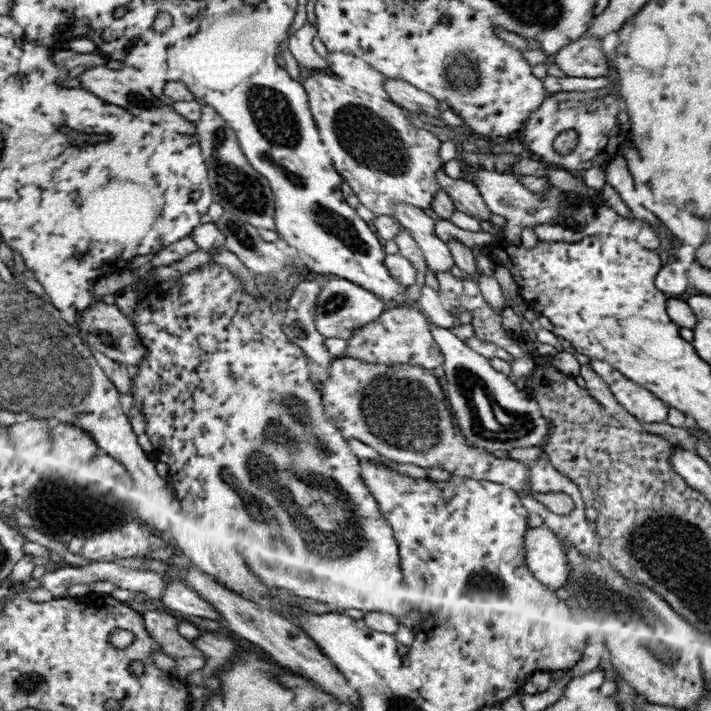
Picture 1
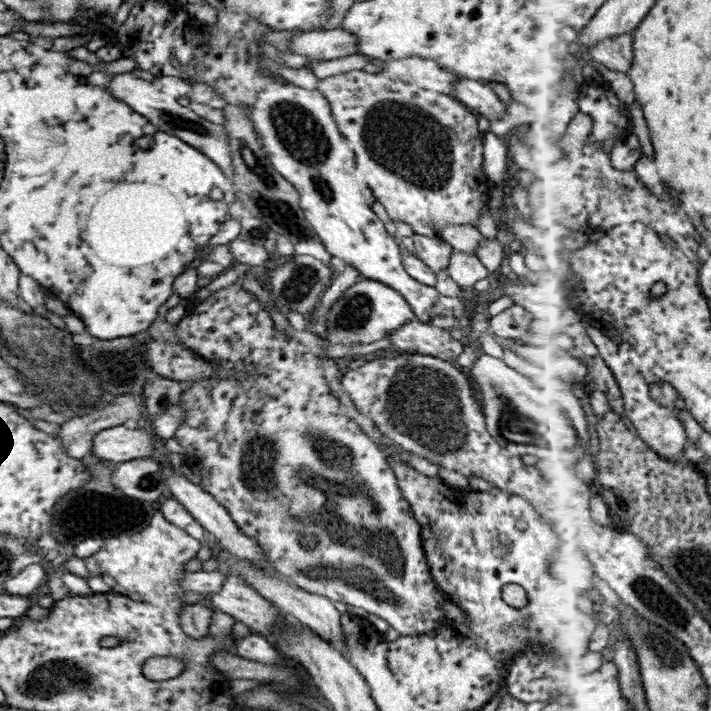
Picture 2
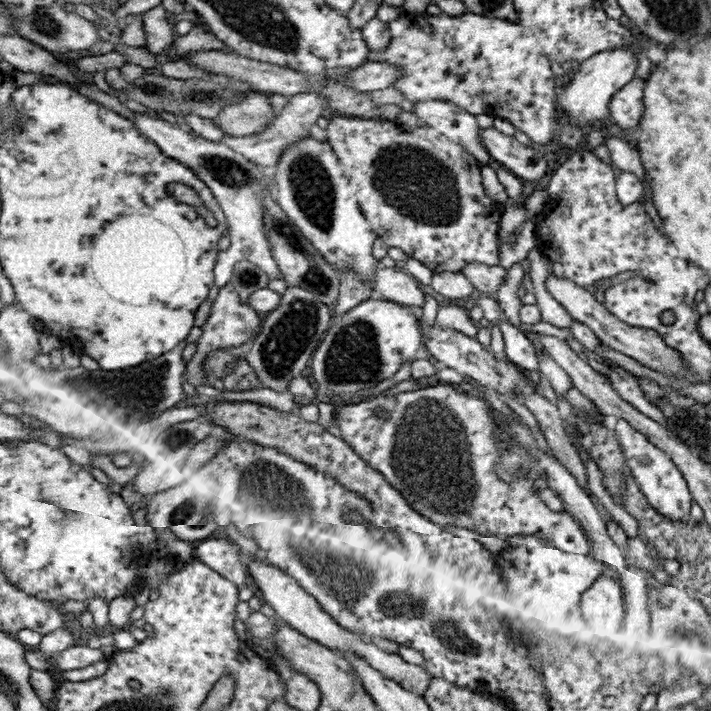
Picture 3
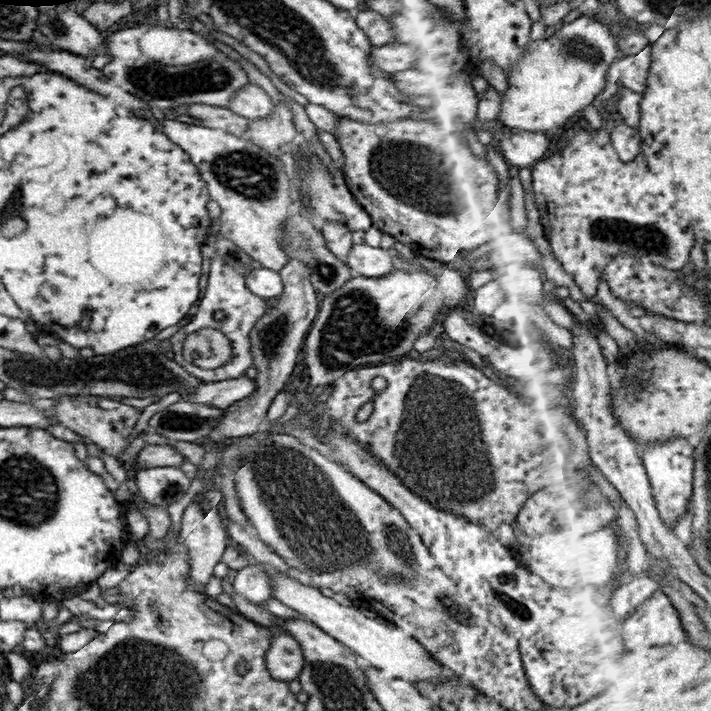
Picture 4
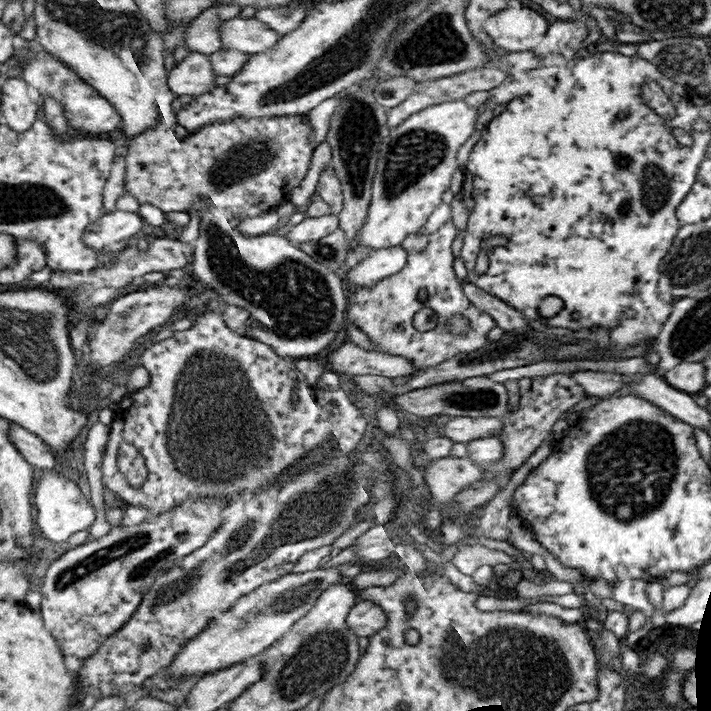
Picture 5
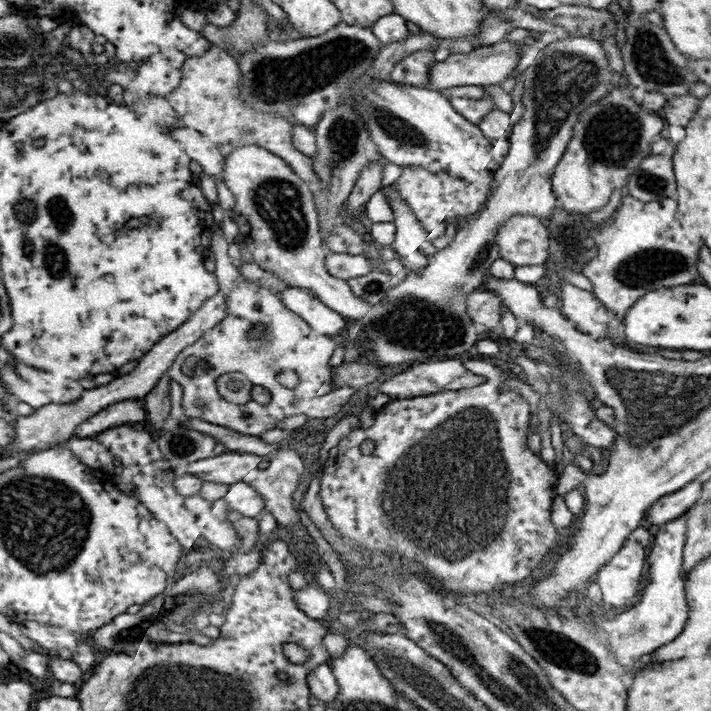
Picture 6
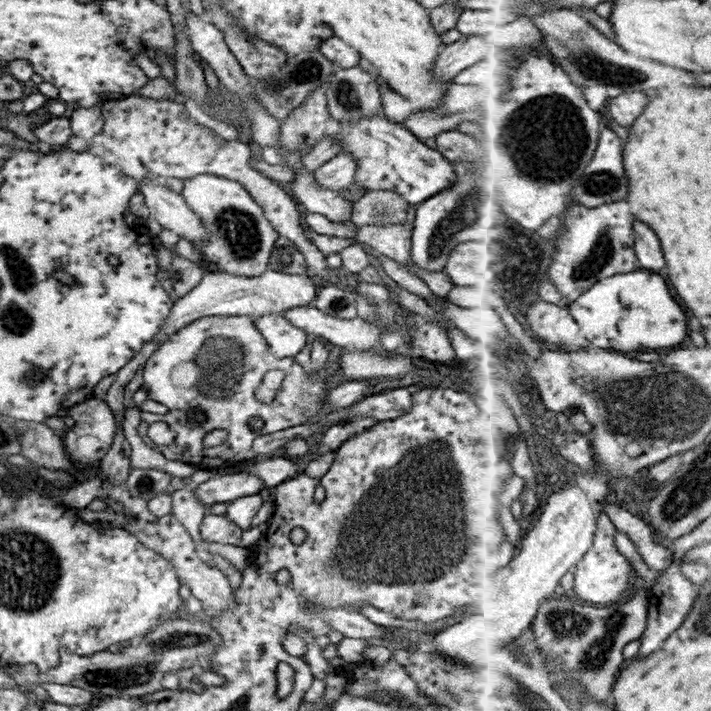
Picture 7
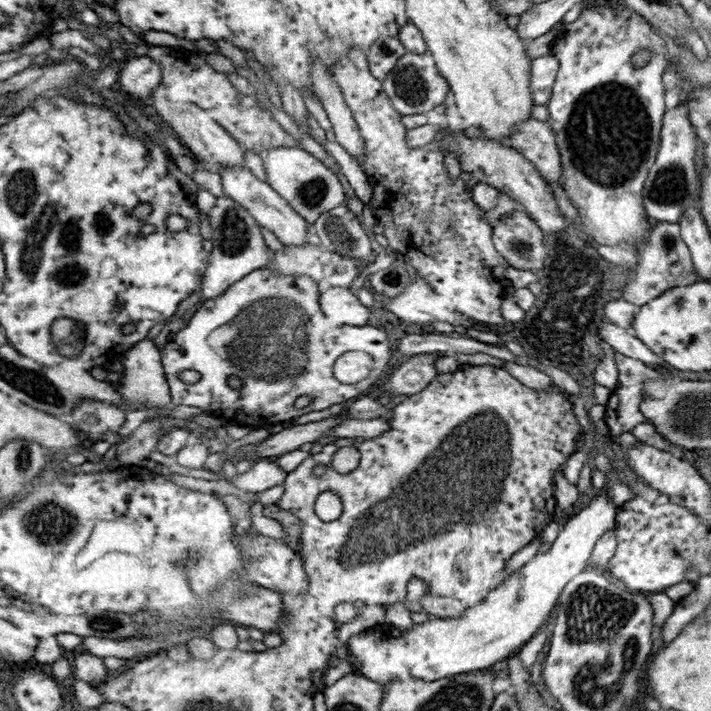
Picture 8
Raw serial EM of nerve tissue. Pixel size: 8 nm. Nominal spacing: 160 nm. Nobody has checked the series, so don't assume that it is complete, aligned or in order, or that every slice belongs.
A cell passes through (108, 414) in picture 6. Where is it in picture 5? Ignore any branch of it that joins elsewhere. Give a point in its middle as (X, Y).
(594, 384)

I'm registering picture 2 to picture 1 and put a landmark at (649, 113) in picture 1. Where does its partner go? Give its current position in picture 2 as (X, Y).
(657, 103)

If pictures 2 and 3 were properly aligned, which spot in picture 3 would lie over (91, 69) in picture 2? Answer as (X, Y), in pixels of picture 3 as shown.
(84, 91)

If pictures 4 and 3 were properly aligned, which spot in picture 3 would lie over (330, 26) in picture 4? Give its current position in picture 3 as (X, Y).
(345, 44)

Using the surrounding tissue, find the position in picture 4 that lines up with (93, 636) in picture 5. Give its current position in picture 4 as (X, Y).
(569, 688)

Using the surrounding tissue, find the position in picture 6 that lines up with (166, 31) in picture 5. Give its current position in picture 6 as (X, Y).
(505, 75)

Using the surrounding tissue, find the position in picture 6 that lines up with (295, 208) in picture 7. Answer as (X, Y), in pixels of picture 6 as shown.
(350, 192)

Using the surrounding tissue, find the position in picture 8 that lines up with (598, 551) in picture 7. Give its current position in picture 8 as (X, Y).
(628, 535)

